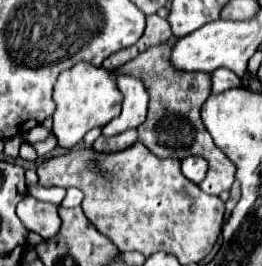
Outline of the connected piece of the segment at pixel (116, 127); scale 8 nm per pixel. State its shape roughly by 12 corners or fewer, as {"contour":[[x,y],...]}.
{"contour":[[119,75],[123,109],[105,137],[135,129],[147,117],[149,93],[137,77]]}

